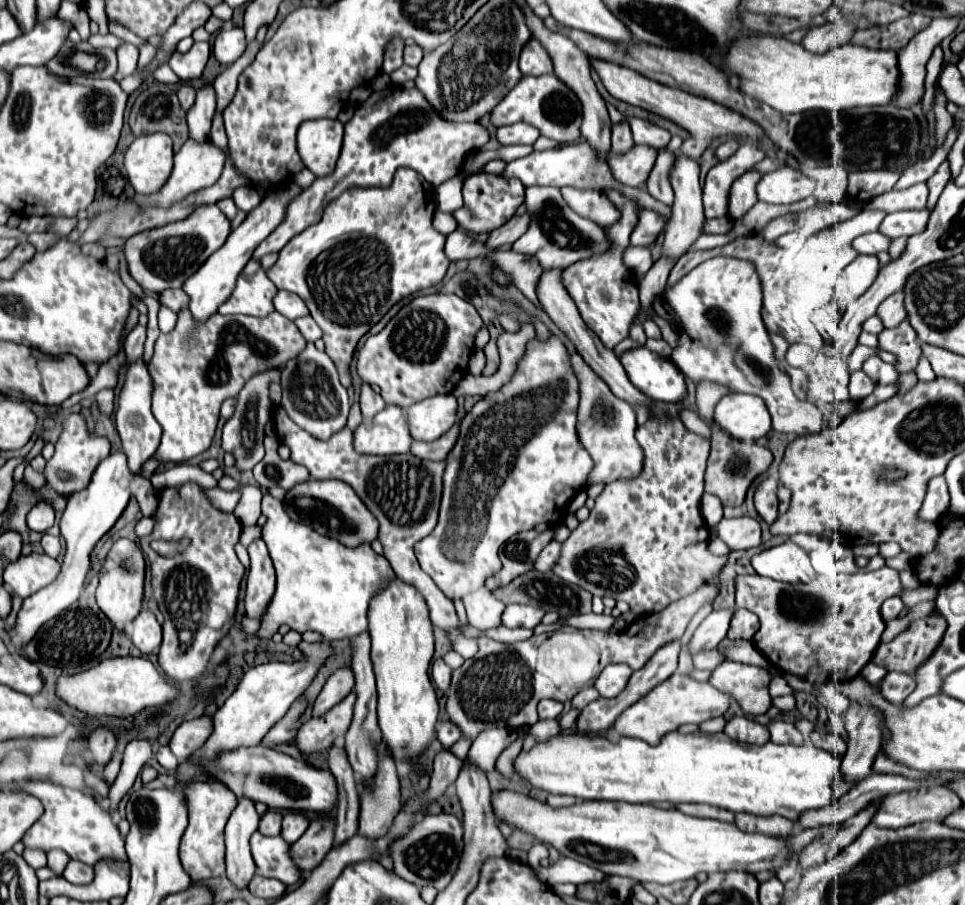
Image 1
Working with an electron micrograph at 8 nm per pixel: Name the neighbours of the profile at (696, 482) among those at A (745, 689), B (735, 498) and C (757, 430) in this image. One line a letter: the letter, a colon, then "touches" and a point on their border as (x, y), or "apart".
A: apart
B: touches (706, 465)
C: apart

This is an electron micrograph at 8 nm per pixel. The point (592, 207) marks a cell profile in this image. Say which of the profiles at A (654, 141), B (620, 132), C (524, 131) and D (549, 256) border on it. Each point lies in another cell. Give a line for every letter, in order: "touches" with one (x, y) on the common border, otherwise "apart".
A: apart
B: apart
C: apart
D: touches (578, 213)

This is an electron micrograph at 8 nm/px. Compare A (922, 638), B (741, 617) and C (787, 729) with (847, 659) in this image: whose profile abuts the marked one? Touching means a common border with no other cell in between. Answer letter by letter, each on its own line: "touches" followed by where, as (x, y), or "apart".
A: touches (875, 651)
B: touches (755, 614)
C: apart

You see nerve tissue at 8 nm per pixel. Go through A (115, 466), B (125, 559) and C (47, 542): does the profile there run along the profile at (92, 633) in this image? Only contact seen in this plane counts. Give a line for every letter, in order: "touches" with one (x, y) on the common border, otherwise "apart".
A: touches (55, 616)
B: touches (101, 609)
C: apart

